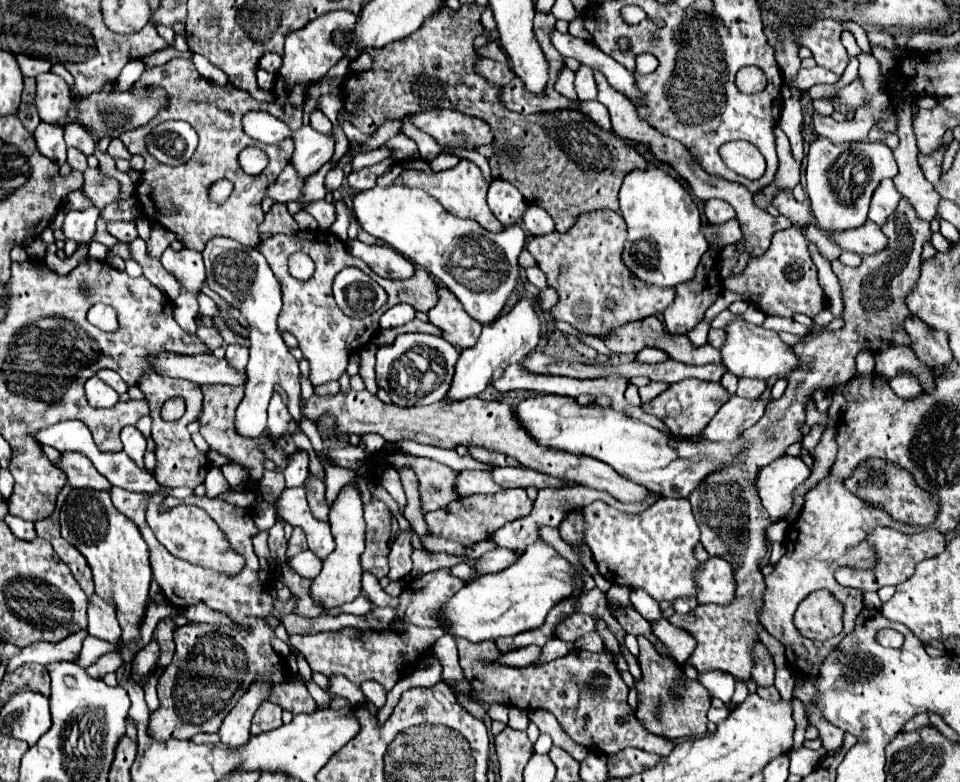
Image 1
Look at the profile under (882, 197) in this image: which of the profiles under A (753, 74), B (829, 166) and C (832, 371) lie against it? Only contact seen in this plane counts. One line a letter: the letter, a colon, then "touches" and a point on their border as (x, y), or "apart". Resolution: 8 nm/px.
A: apart
B: touches (873, 193)
C: touches (892, 214)

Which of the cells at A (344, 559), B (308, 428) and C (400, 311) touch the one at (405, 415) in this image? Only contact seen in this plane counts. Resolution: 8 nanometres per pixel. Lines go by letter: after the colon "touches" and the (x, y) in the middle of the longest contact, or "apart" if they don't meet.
A: apart
B: touches (309, 419)
C: apart

